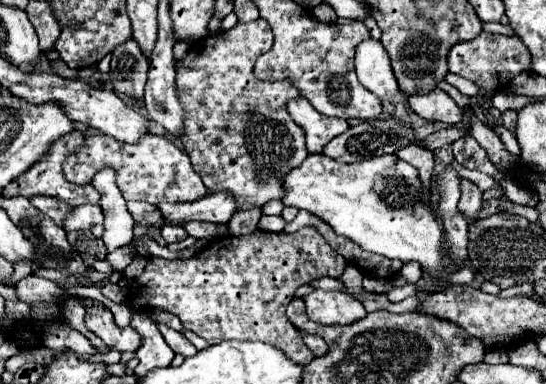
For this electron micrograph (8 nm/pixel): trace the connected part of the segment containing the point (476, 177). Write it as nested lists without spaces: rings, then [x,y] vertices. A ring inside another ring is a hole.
[[[455,162],[455,168],[457,168],[457,172],[460,177],[476,184],[482,192],[485,192],[485,190],[489,190],[491,188],[503,189],[499,182],[491,178],[489,175],[476,170],[469,170],[468,168],[459,164],[459,162]]]

